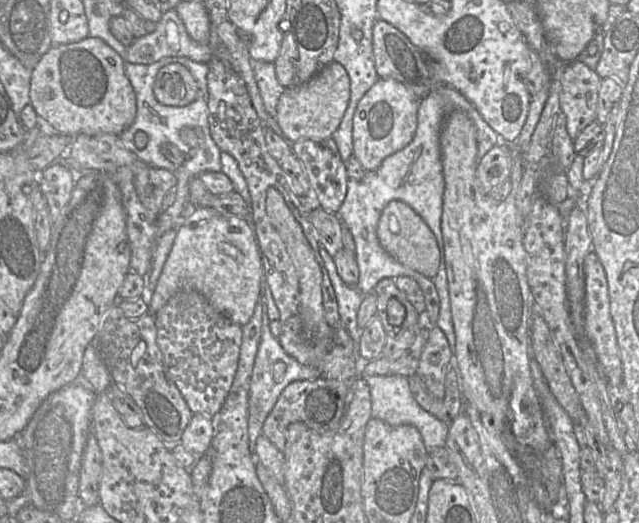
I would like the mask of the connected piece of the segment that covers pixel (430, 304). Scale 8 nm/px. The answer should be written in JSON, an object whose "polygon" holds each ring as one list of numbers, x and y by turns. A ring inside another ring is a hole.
{"polygon":[[436,86,427,97,419,101,417,129,413,140,402,150,385,158,377,170,366,171,361,180,349,178,346,197,337,213,343,226,350,230,354,239,355,257,359,268,357,288,362,294,372,293,377,283,384,278,411,277,419,284,424,294,425,312,431,325,436,325,440,311,440,300,433,280,401,264,390,255,378,240,377,226,387,204,393,200,402,201,413,208,429,226,437,240,440,257,444,257,441,219,445,182,440,134,447,115,453,111,460,111,467,115,476,128,478,166,485,154,499,143,499,135,459,91,451,86]]}

